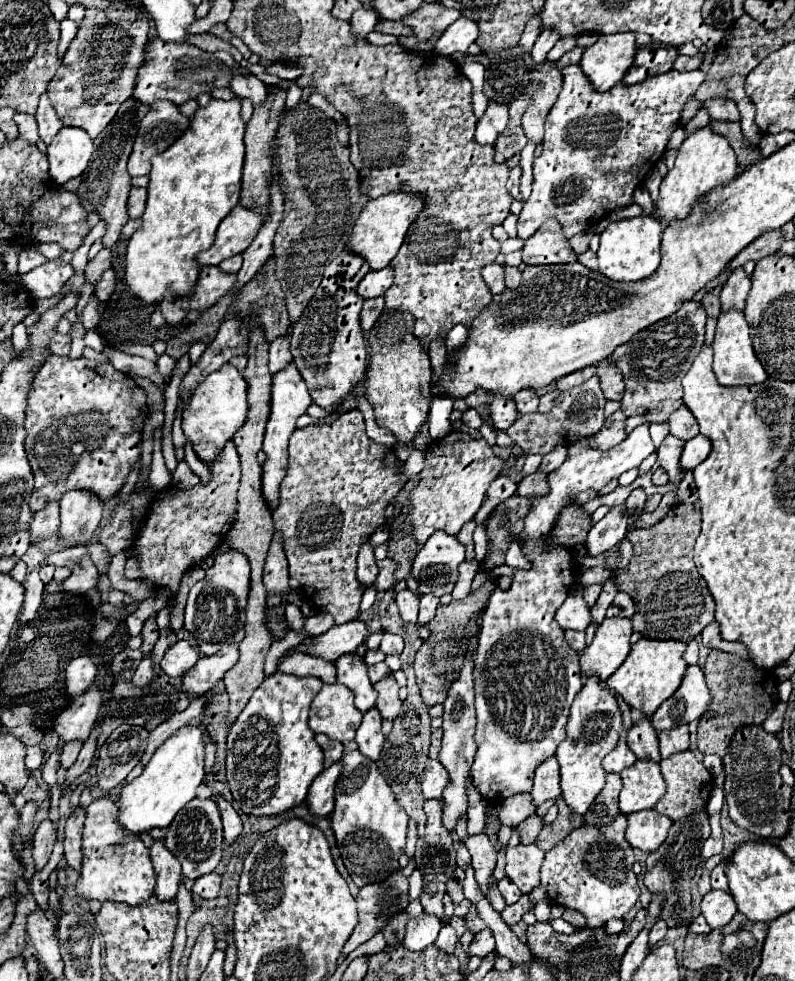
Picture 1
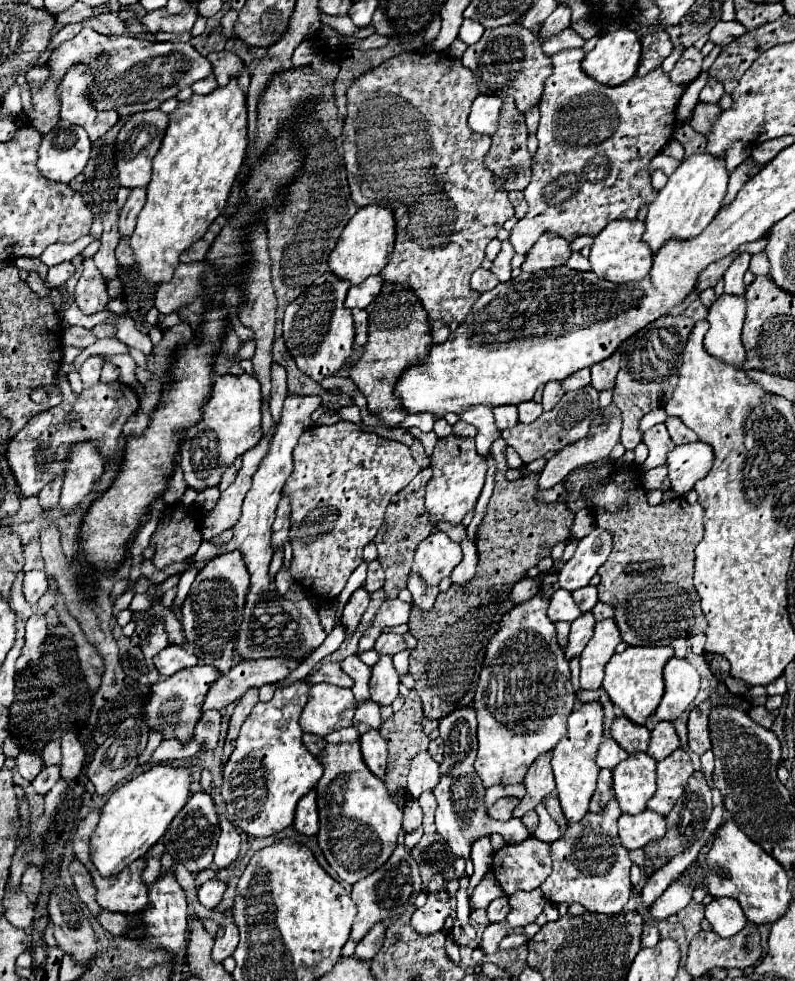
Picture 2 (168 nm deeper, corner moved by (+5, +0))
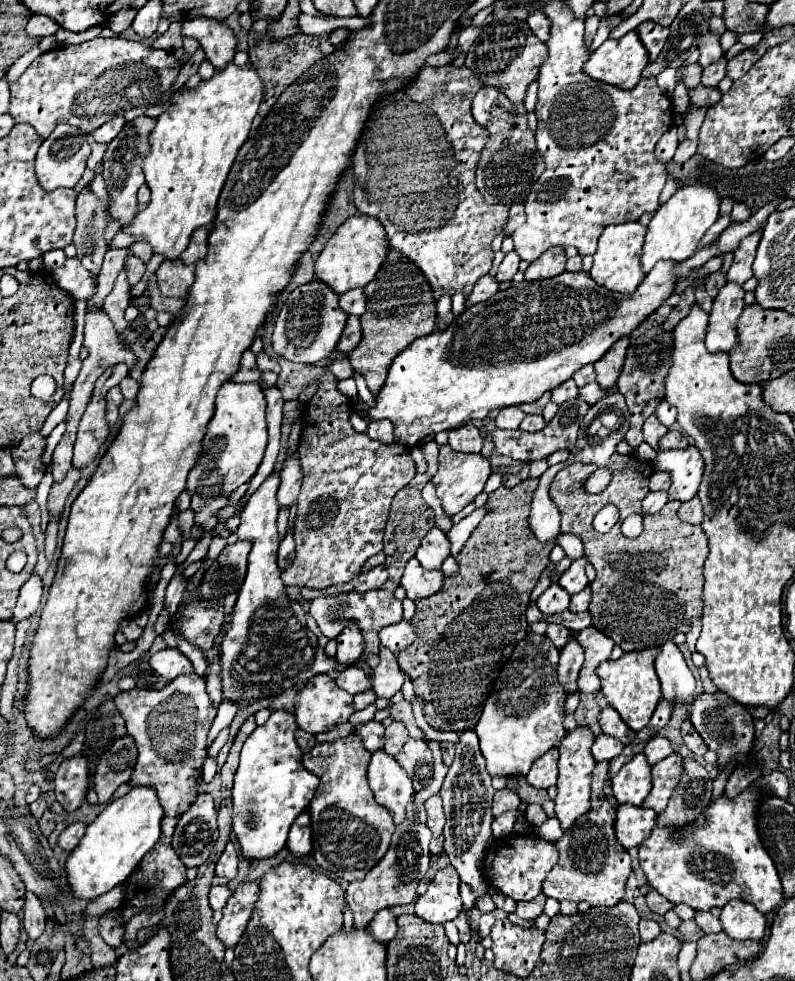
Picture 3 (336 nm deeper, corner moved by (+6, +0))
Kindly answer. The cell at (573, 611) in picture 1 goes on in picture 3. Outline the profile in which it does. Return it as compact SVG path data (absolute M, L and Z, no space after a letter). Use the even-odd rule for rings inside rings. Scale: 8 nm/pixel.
M551 583L551 587L537 599L537 607L543 615L557 615L569 609L569 599L571 595L567 591L563 591L557 583Z

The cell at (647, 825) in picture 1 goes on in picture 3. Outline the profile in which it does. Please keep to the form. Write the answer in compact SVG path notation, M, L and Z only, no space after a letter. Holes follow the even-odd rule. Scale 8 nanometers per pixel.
M619 805L617 807L617 821L615 821L615 835L617 841L625 847L639 847L643 839L647 839L655 827L657 813L653 809L635 807L635 805Z

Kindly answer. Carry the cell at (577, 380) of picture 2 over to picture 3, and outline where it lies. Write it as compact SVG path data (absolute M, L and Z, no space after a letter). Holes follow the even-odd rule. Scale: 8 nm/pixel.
M583 365L579 371L575 371L573 379L575 379L575 383L577 383L579 389L585 387L587 383L595 381L595 369L593 369L593 365Z

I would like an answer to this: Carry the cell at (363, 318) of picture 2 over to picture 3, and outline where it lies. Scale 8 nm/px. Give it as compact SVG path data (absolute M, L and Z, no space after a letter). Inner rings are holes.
M349 315L349 319L347 319L347 327L345 327L343 335L341 335L341 343L337 345L337 349L343 351L343 353L351 353L351 351L359 345L361 337L363 337L363 331L361 331L361 319L359 319L357 315Z

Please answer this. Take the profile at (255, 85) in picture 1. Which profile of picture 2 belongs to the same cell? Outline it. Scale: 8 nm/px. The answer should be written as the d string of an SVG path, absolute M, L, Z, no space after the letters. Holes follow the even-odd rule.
M230 51L210 53L208 59L210 59L212 67L214 67L214 75L216 75L218 85L226 85L228 79L230 79L230 75L238 77L240 71L242 71L242 67L244 67L242 59L238 55L234 55L234 53L230 53Z

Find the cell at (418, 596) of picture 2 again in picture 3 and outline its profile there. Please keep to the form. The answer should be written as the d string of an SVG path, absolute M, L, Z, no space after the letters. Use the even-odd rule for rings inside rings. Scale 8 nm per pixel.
M409 559L403 579L401 579L401 587L407 591L407 599L415 601L415 599L423 599L423 597L431 597L435 595L441 587L443 587L443 571L427 571L423 569L417 559Z

